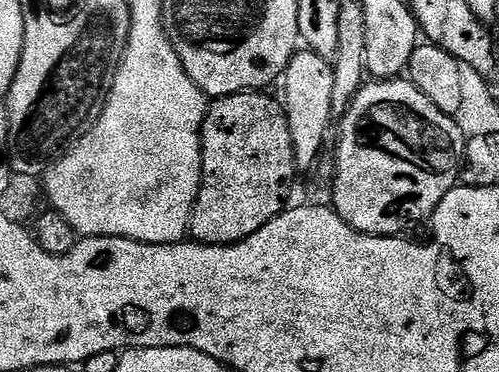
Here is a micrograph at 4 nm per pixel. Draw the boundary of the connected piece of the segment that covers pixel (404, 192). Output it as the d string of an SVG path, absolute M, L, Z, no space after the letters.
M396 78L364 83L362 90L355 95L346 112L342 113L341 120L343 120L343 129L339 132L339 168L337 164L333 172L333 181L335 180L333 207L339 217L358 232L364 232L370 236L403 236L411 234L418 224L426 225L437 210L437 206L441 206L445 194L449 194L449 190L456 187L461 180L461 169L465 163L464 138L455 124L455 118L446 116L444 112L437 110L437 106L433 106L433 102L429 102L429 98L425 98L425 94L421 94L421 90L417 90L417 86L413 86L410 79Z

